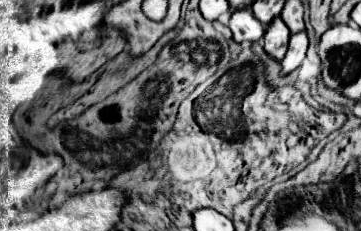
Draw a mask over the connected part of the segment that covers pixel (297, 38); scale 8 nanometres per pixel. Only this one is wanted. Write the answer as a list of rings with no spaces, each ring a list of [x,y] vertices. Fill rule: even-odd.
[[[306,30],[302,32],[296,32],[290,36],[290,42],[288,42],[288,52],[282,60],[282,74],[288,74],[292,70],[296,70],[304,56],[306,56],[306,50],[308,50],[308,36],[306,36]]]

